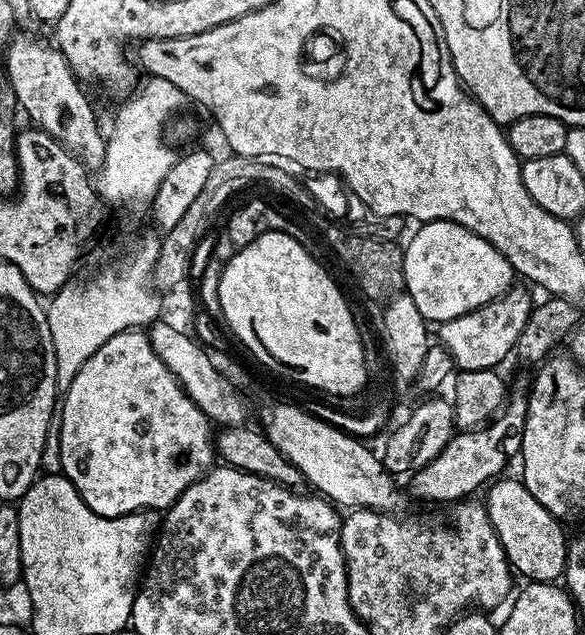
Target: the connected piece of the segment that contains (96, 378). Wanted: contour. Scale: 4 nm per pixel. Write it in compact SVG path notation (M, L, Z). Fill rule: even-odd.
M129 331L119 333L111 337L74 375L74 383L70 383L67 393L63 394L62 404L58 412L62 419L62 435L60 436L60 450L62 451L62 463L60 464L63 476L76 488L78 495L91 509L103 517L121 517L127 513L139 513L141 511L167 511L186 491L186 487L194 484L203 473L208 472L214 465L214 429L207 415L198 408L186 395L186 391L176 382L176 376L158 359L154 347L148 342L147 332Z

